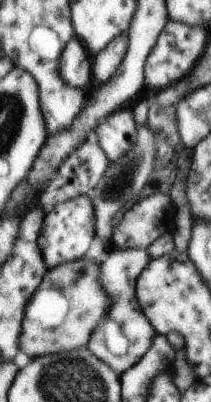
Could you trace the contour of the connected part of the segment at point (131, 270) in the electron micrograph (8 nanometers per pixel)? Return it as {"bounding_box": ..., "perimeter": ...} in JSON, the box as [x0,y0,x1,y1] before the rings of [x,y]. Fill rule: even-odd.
{"bounding_box":[87,248,158,376],"perimeter":[[[112,248],[100,261],[99,277],[105,280],[108,311],[92,330],[87,348],[119,376],[142,359],[142,356],[150,349],[152,340],[158,334],[151,321],[144,315],[144,309],[137,302],[136,295],[138,274],[151,261],[152,258],[146,250]]]}

